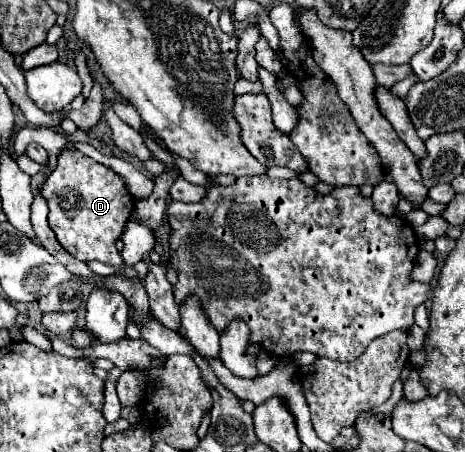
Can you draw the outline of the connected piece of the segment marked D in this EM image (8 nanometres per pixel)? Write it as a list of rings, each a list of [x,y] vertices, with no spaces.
[[[62,150],[56,170],[40,188],[46,198],[50,214],[48,224],[58,242],[78,260],[98,260],[108,266],[122,266],[124,260],[116,250],[116,240],[134,212],[134,196],[128,192],[124,180],[100,162],[84,156],[80,150]]]

